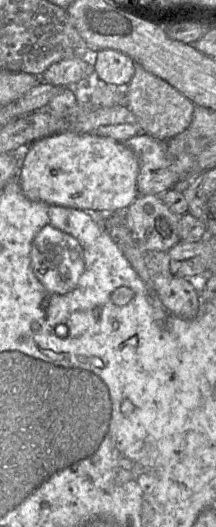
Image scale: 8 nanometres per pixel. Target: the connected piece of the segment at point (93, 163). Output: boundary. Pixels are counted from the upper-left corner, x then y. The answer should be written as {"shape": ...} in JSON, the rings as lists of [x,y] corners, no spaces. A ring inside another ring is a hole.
{"shape":[[[59,132],[27,147],[20,161],[18,182],[31,200],[75,208],[91,214],[125,211],[139,196],[136,155],[123,142],[109,137]]]}

